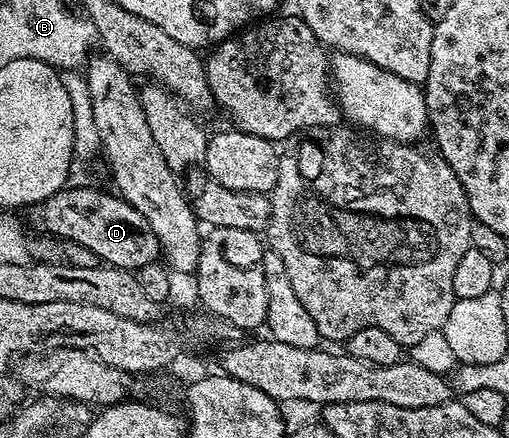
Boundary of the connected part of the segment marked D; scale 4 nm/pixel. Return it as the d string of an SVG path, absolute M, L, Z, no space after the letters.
M65 186L59 192L50 194L50 198L31 205L27 209L27 219L44 224L45 230L56 236L66 236L82 244L100 259L97 261L113 268L135 270L157 263L162 256L160 243L146 218L142 218L142 214L138 214L138 210L134 210L134 206L130 206L118 194L109 192Z

